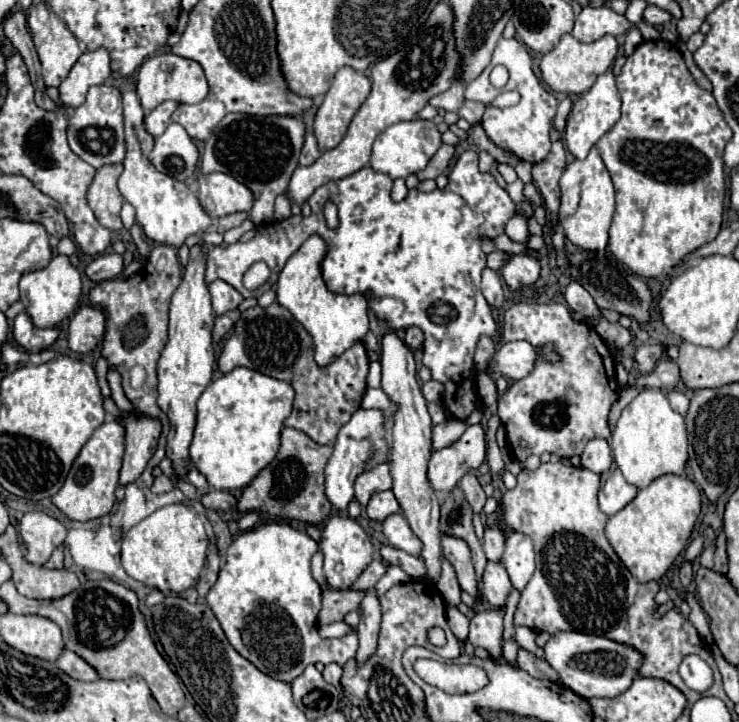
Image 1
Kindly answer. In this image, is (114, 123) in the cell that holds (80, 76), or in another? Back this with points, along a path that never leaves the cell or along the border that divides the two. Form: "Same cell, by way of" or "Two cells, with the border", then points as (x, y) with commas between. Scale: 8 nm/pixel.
Two cells, with the border (70, 111), (77, 109), (84, 103), (90, 87), (102, 85), (102, 83), (110, 81)

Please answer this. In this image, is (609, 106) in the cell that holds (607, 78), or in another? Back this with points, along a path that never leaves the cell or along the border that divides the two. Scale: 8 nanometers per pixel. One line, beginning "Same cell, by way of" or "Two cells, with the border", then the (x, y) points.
Same cell, by way of (612, 106)

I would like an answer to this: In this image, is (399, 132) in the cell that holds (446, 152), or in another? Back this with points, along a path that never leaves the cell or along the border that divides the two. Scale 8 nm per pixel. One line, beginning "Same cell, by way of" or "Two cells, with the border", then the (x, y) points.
Two cells, with the border (416, 174), (428, 166), (430, 159), (436, 155), (438, 149), (443, 144)

